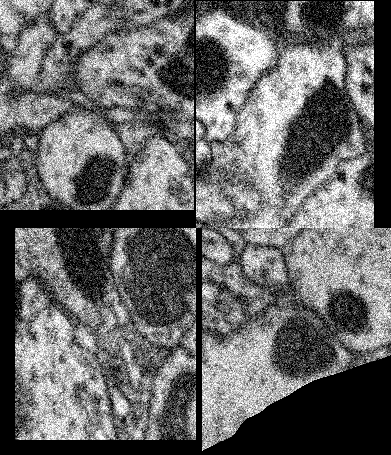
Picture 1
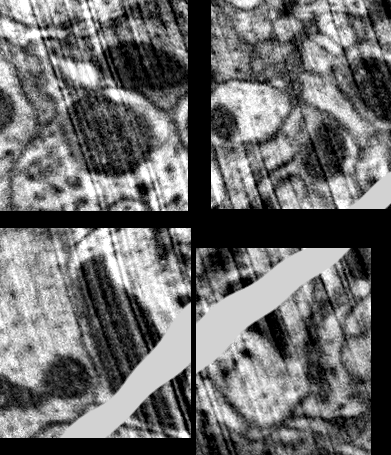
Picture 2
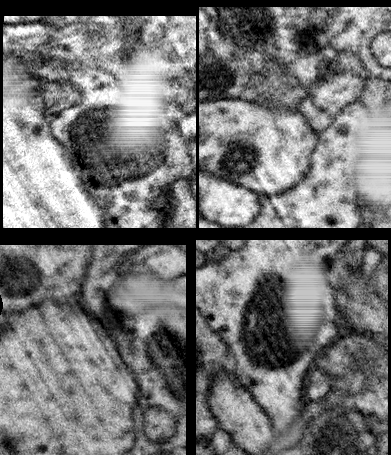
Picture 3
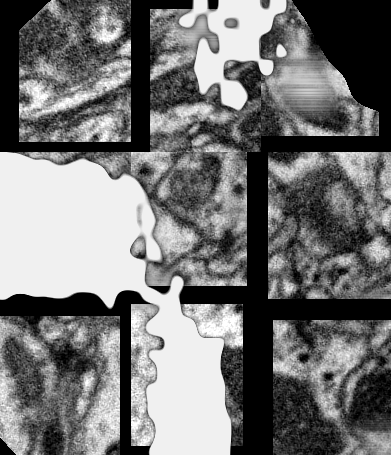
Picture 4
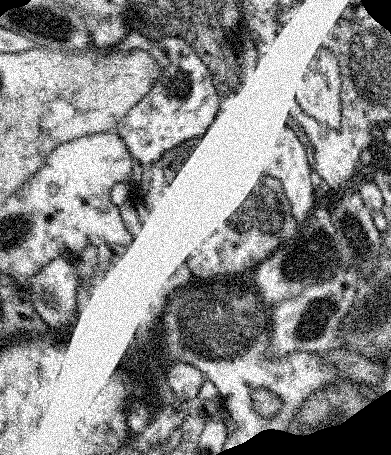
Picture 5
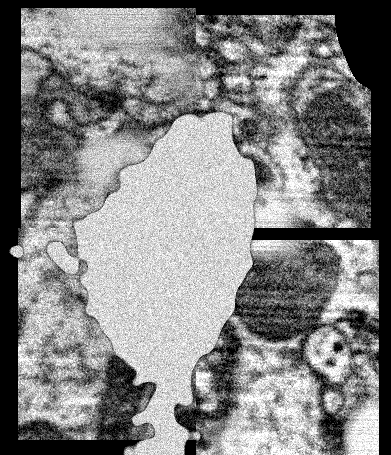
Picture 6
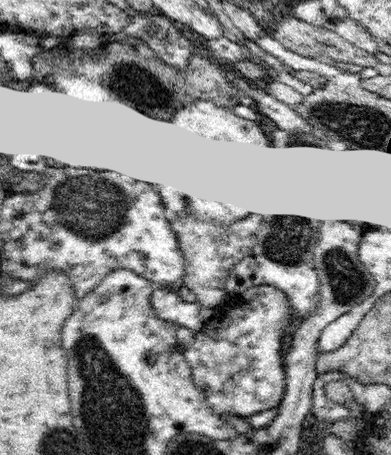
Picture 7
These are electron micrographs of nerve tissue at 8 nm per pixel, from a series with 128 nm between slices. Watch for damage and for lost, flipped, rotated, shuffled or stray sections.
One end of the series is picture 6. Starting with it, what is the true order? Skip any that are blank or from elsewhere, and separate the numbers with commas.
6, 5, 4, 7, 2, 1, 3

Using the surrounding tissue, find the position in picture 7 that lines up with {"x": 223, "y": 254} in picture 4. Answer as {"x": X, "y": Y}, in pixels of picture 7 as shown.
{"x": 170, "y": 296}

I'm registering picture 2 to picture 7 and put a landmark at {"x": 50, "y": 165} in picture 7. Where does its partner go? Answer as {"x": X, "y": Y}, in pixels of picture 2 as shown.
{"x": 68, "y": 88}

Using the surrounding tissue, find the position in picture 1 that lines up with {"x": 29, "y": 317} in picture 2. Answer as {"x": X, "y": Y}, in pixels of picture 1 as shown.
{"x": 357, "y": 242}

